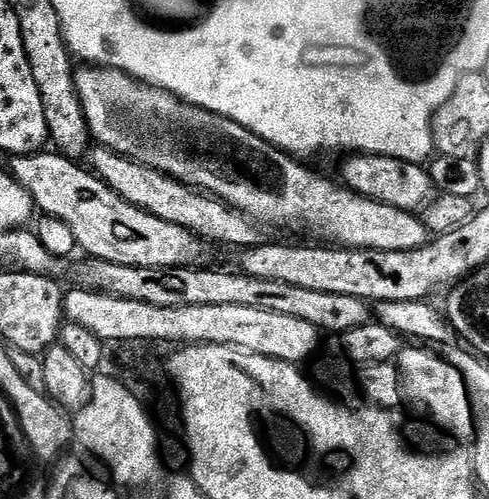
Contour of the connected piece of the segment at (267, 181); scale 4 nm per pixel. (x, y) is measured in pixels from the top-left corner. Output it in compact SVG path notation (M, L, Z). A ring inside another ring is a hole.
M83 66L80 69L74 73L75 93L79 96L87 129L96 145L163 172L190 188L197 188L209 196L215 196L260 225L285 224L289 228L303 227L309 235L319 239L316 241L327 246L404 252L423 248L429 242L427 227L416 213L367 200L344 187L342 183L334 184L333 181L310 172L303 165L306 163L287 155L280 148L273 147L232 120L207 112L203 108L196 108L193 104L186 104L171 92L154 88L151 84L141 84L115 69L102 66Z

